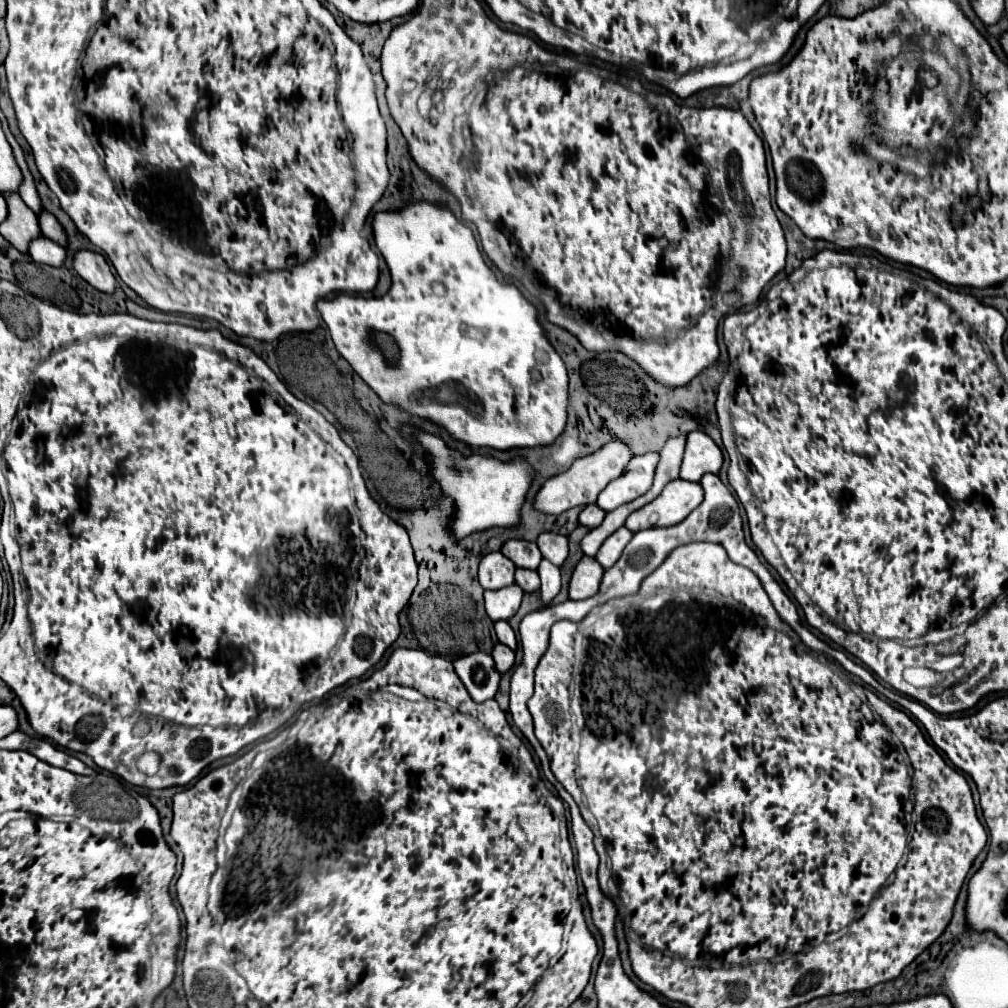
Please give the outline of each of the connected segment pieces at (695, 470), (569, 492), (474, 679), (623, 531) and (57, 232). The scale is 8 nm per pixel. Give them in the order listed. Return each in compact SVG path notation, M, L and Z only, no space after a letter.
M691 431L687 435L685 455L681 463L681 479L699 481L705 473L719 473L723 465L723 453L719 445L703 431Z
M613 441L603 445L599 451L577 459L569 471L565 471L563 475L555 475L549 481L545 481L545 485L539 489L537 497L535 497L535 507L543 513L551 513L551 515L559 515L575 505L589 505L597 501L597 495L607 487L609 481L617 479L623 469L627 467L627 461L633 459L633 451L623 443L623 441Z
M471 653L471 655L459 657L457 661L453 661L453 667L455 667L455 673L461 677L461 681L465 683L473 701L483 703L495 697L501 675L495 669L493 657L489 653Z
M619 527L619 529L601 545L601 549L599 549L599 553L595 555L595 559L597 559L605 569L613 567L613 565L617 563L619 555L623 553L625 545L631 541L631 537L633 537L633 531L629 531L627 527Z
M43 211L39 215L39 225L47 239L59 243L61 247L67 247L67 233L63 231L63 227L59 227L59 221L55 219L55 215L51 215L49 211Z

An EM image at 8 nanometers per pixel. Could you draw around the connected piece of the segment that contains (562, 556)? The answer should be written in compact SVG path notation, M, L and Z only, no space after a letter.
M541 533L537 539L537 545L545 559L549 559L553 565L561 567L567 561L569 555L569 541L565 535L557 533Z

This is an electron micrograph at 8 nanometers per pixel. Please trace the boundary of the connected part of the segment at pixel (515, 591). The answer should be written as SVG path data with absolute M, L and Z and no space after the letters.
M511 585L511 587L505 587L505 589L499 589L499 591L485 591L485 609L487 609L487 615L493 619L493 621L499 621L499 619L511 619L517 609L521 607L521 601L523 601L523 589L519 585Z

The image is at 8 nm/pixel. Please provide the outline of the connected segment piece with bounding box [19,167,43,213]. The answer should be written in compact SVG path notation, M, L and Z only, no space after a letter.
M27 167L27 177L23 181L23 187L19 189L19 195L27 203L27 207L31 207L35 213L43 211L43 205L41 205L41 199L39 199L39 193L37 193L37 187L35 187L35 181L33 181L29 167Z

